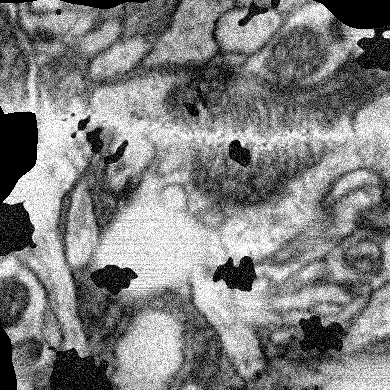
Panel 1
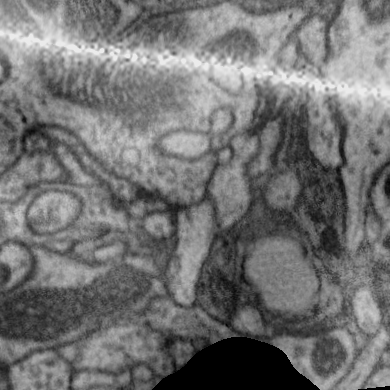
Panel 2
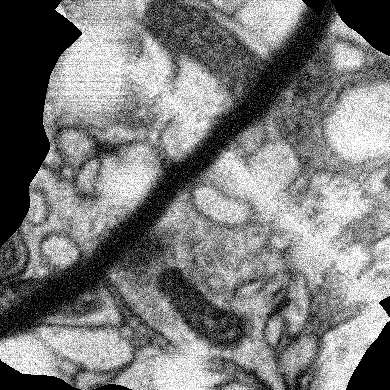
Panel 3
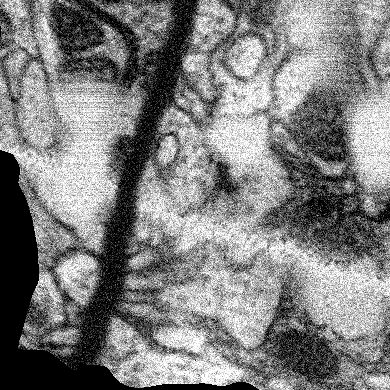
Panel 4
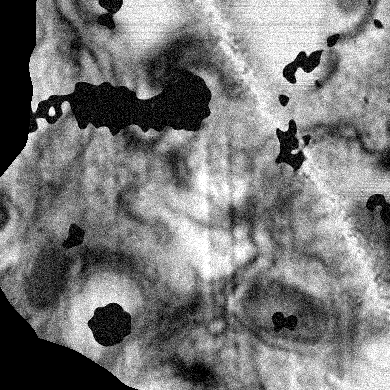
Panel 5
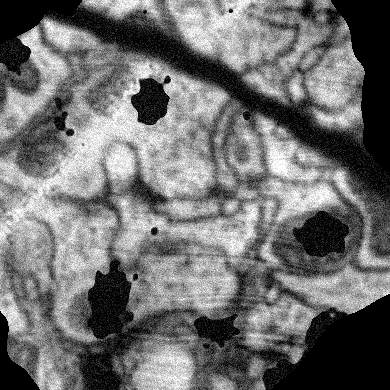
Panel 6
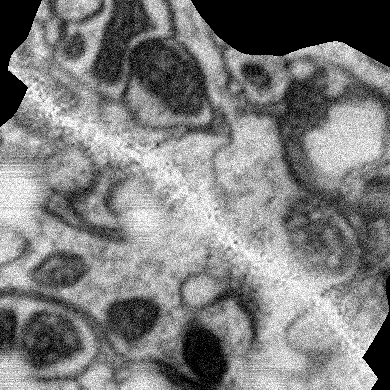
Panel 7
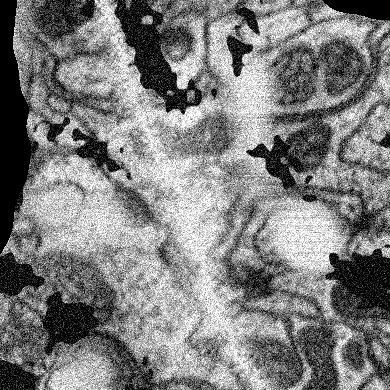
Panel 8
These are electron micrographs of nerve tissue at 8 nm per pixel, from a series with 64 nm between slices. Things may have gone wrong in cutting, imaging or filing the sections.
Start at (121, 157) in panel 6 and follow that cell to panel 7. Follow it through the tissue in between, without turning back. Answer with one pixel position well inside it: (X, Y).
(199, 289)

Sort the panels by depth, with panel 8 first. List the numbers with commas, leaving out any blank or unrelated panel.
8, 7, 6, 5, 4, 3, 2, 1

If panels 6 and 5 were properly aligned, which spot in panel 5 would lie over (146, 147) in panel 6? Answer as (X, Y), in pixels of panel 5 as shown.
(212, 133)

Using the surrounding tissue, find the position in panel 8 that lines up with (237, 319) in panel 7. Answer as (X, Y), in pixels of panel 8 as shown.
(136, 184)

